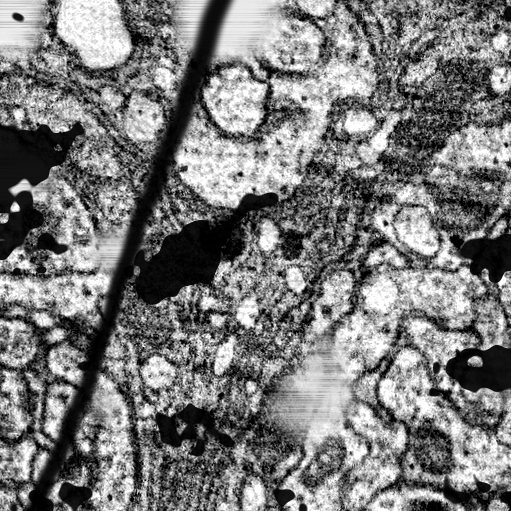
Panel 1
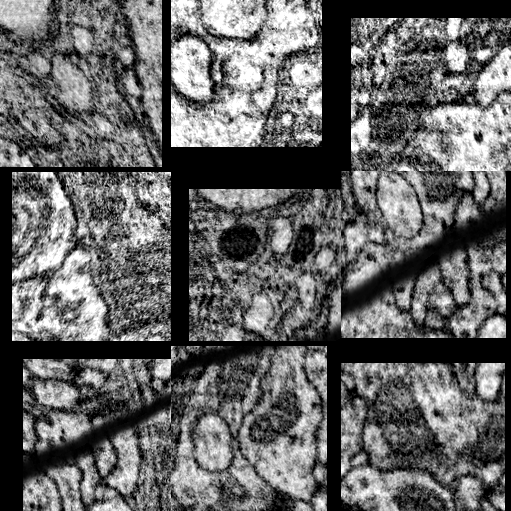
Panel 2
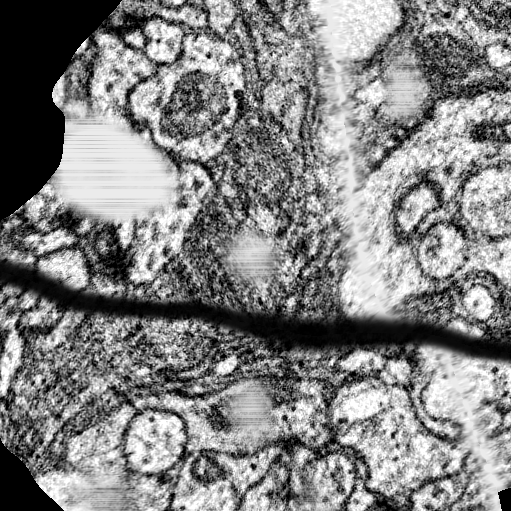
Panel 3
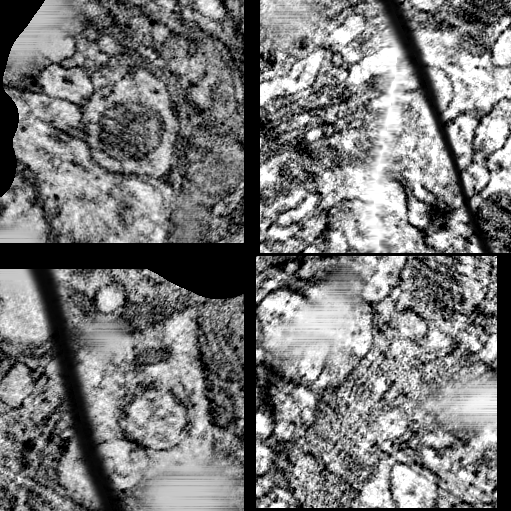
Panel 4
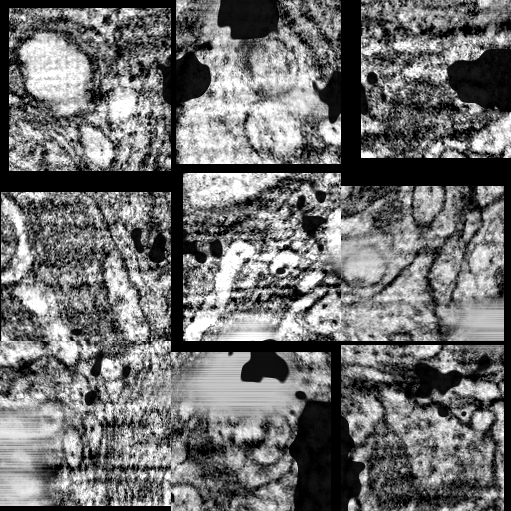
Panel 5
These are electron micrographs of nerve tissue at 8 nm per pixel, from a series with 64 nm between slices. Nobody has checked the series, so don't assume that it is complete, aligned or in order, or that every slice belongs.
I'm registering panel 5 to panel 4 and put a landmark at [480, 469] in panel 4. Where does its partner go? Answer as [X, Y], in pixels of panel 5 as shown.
[230, 455]

